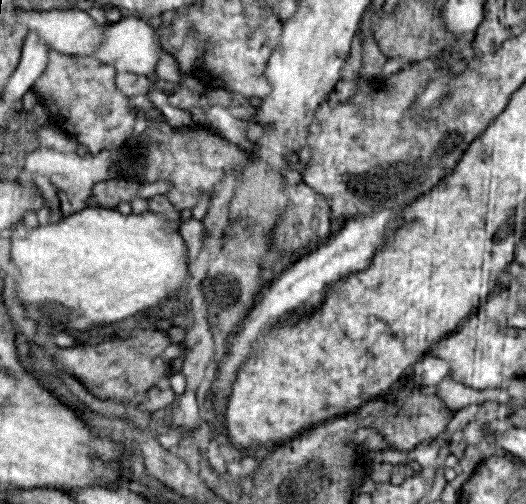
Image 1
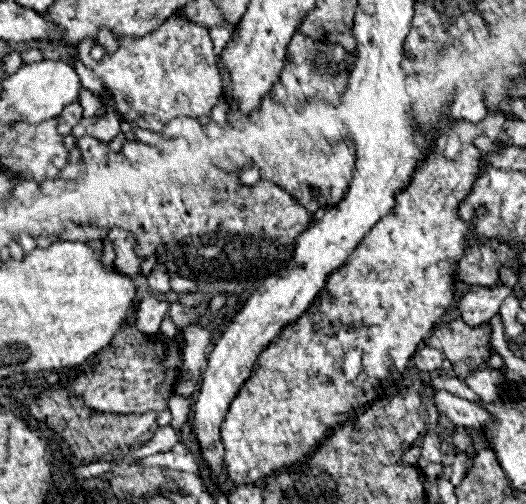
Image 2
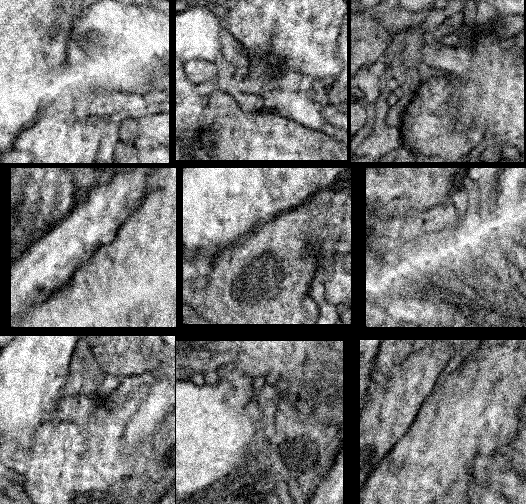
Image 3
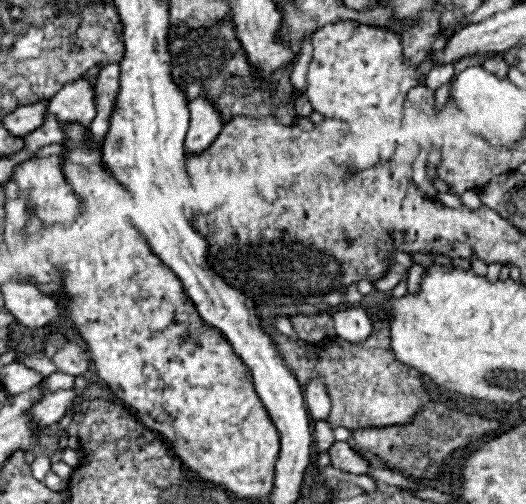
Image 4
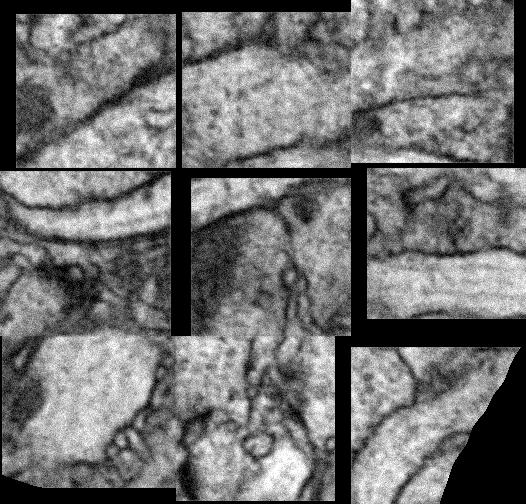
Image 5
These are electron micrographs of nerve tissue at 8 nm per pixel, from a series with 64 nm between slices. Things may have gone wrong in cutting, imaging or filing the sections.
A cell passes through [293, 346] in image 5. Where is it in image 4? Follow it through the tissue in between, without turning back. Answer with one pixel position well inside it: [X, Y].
[243, 160]

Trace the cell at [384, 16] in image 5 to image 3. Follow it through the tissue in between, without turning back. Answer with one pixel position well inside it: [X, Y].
[485, 500]

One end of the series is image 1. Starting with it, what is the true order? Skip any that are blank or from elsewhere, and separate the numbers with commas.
1, 3, 5, 2, 4

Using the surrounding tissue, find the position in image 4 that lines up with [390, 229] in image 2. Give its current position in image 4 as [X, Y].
[118, 229]

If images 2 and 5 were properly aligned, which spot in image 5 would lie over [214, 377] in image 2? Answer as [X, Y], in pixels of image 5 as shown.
[74, 230]

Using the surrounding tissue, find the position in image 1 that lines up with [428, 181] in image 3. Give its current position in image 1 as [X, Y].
[147, 363]

